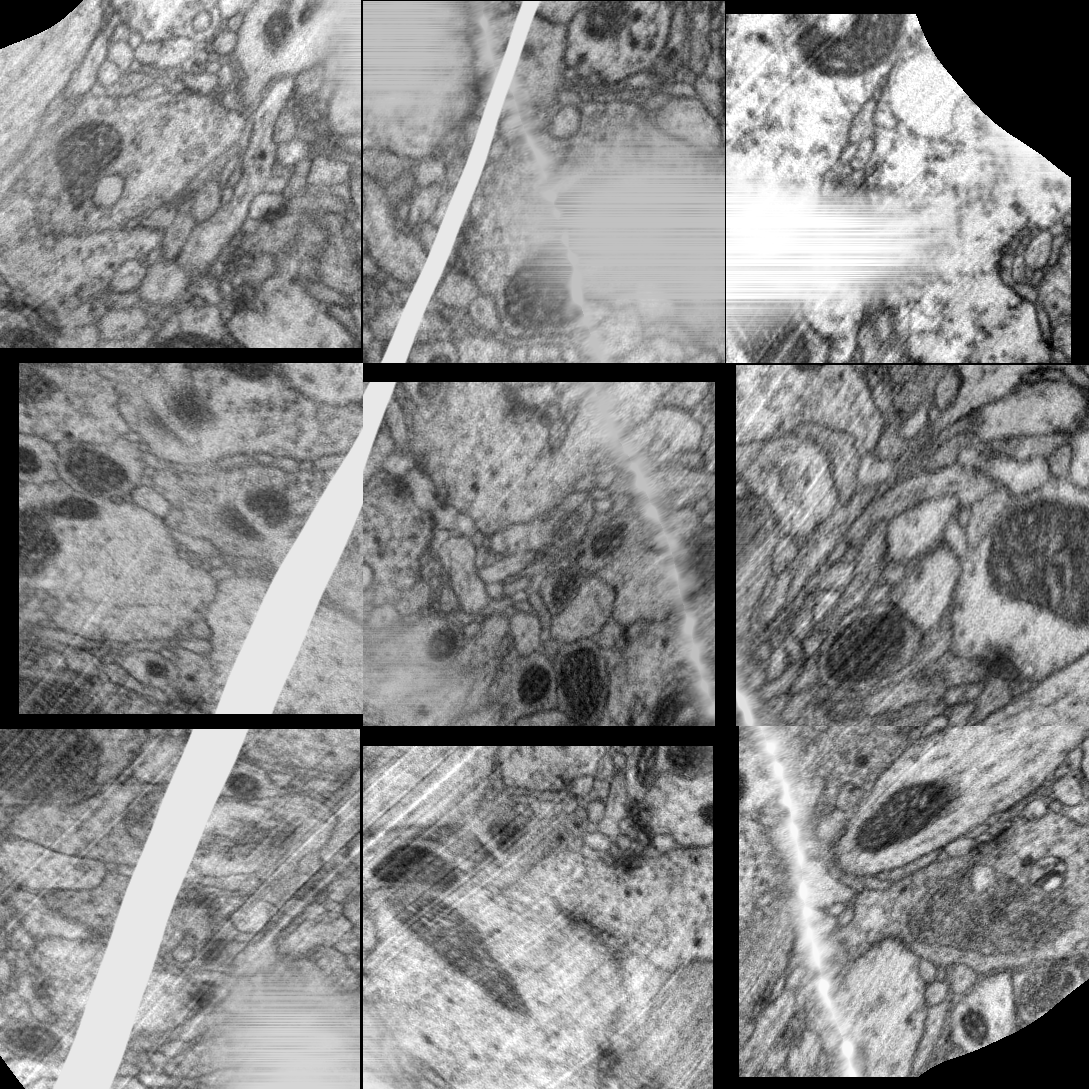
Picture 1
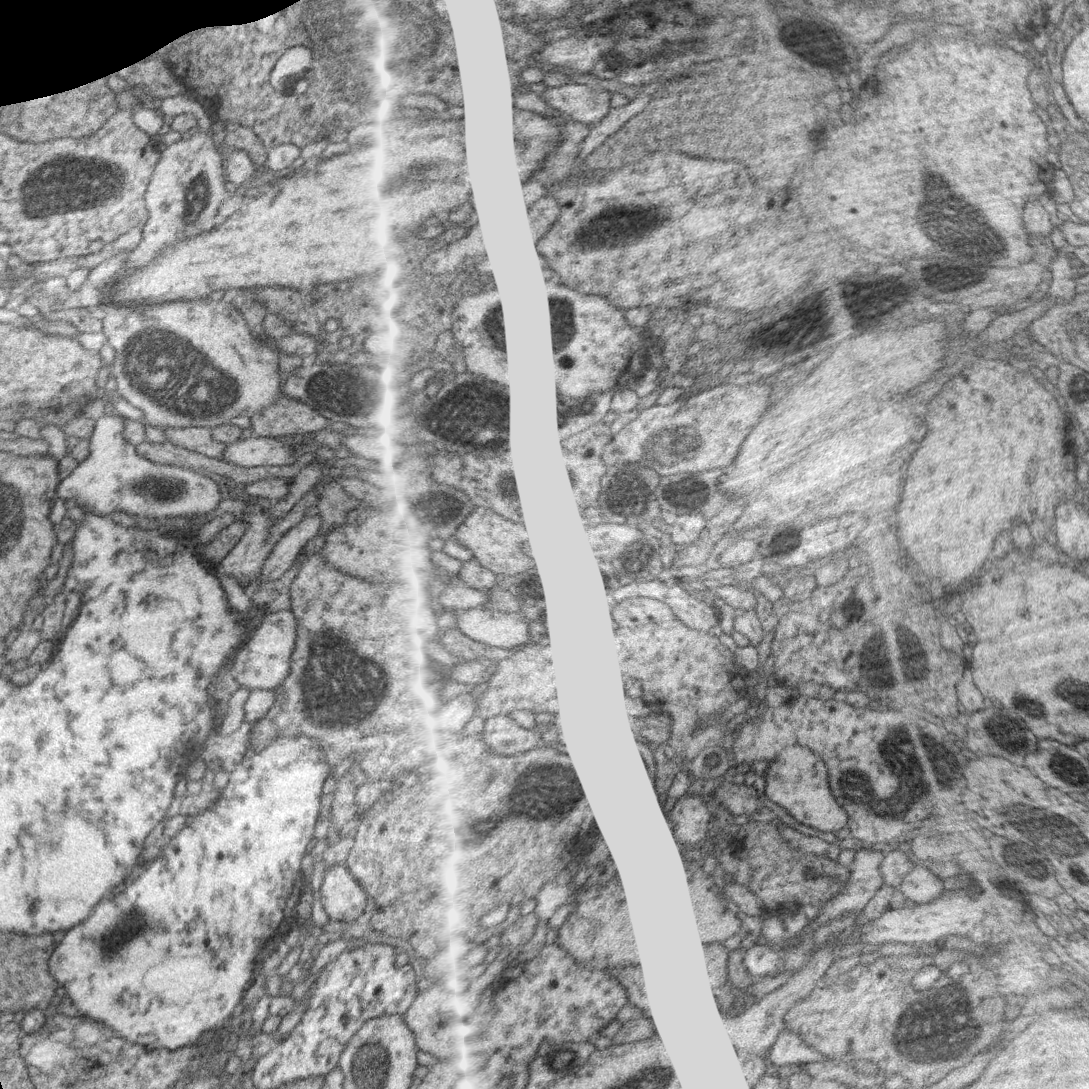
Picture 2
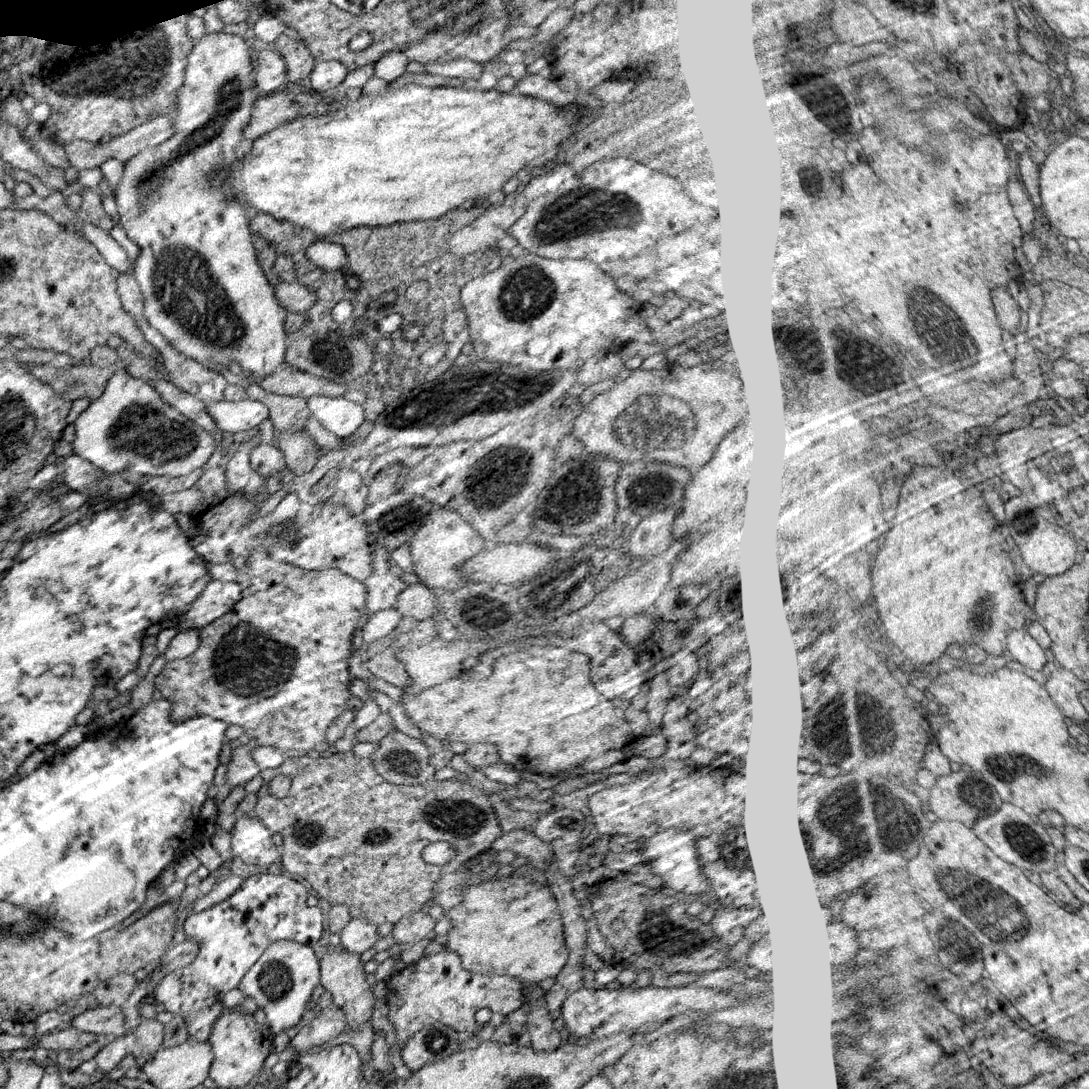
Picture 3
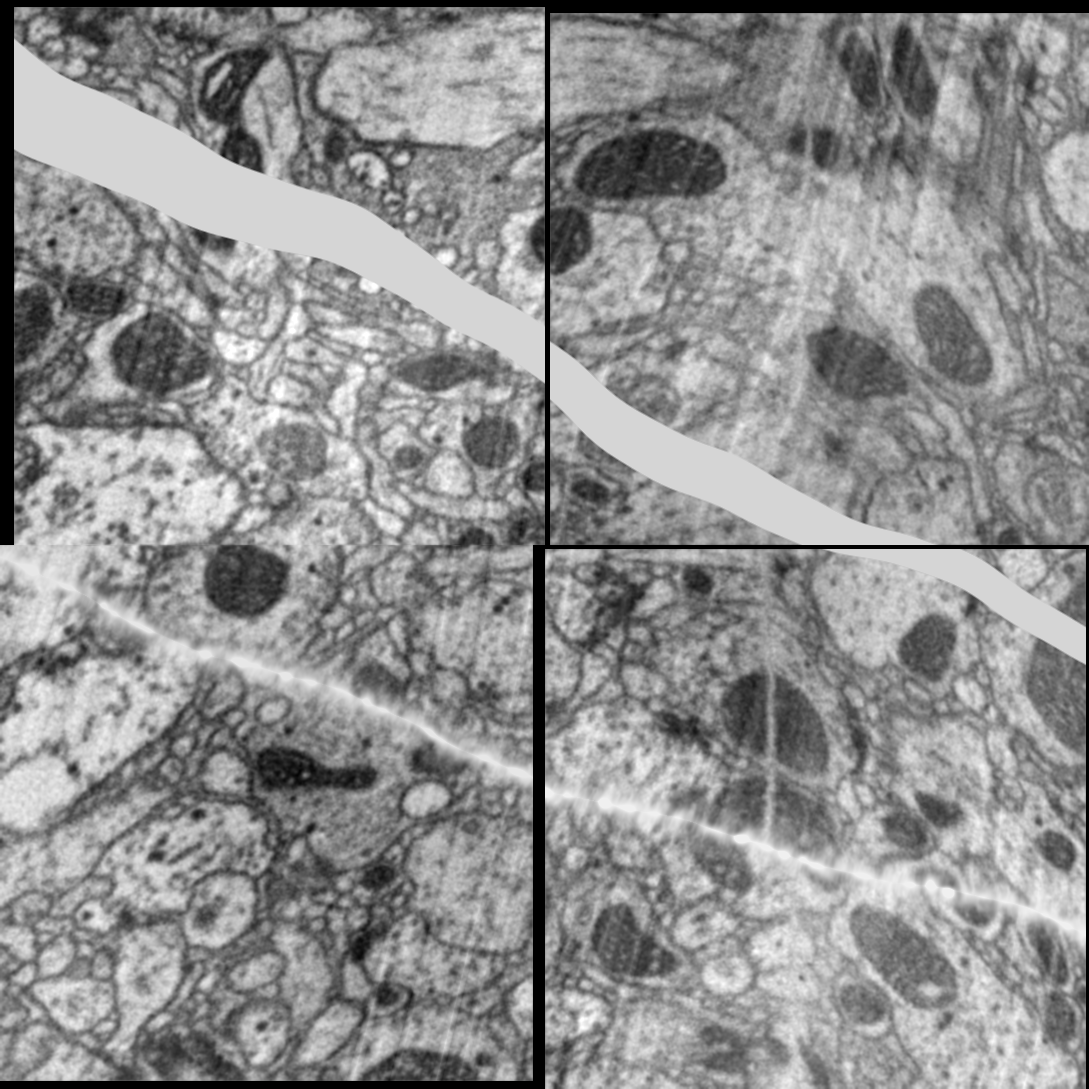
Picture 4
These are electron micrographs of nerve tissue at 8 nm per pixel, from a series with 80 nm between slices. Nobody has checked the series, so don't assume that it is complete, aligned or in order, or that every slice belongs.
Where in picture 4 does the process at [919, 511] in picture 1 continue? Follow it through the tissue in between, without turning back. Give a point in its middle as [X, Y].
[232, 349]

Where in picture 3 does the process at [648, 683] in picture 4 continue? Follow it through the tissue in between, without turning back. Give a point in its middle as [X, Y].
[681, 744]

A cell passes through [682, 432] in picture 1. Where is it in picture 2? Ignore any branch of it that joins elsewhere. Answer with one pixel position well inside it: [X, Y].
[506, 631]

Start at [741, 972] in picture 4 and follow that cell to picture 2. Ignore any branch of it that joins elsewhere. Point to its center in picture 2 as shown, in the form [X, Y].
[923, 885]

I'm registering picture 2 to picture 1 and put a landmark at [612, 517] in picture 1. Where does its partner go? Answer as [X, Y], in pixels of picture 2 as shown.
[528, 607]

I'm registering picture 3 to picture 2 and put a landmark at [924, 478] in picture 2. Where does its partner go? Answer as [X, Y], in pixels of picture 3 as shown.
[883, 573]

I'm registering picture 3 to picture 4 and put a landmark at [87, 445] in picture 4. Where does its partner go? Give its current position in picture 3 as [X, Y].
[69, 538]

